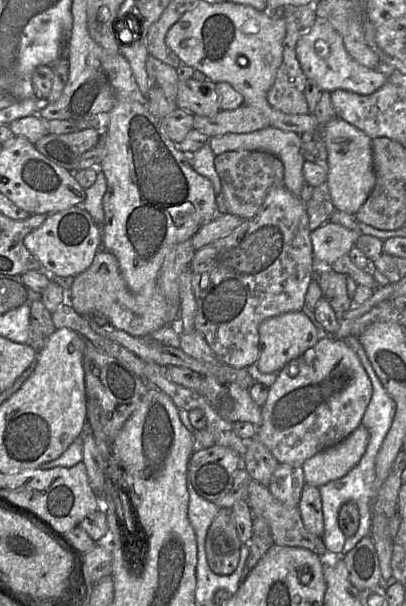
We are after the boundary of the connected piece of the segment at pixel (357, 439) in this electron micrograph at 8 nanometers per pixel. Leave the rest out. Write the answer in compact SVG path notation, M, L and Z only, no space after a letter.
M360 424L345 440L306 460L302 465L305 482L319 488L322 485L340 479L348 474L359 463L364 455L369 438L370 434L368 429Z

